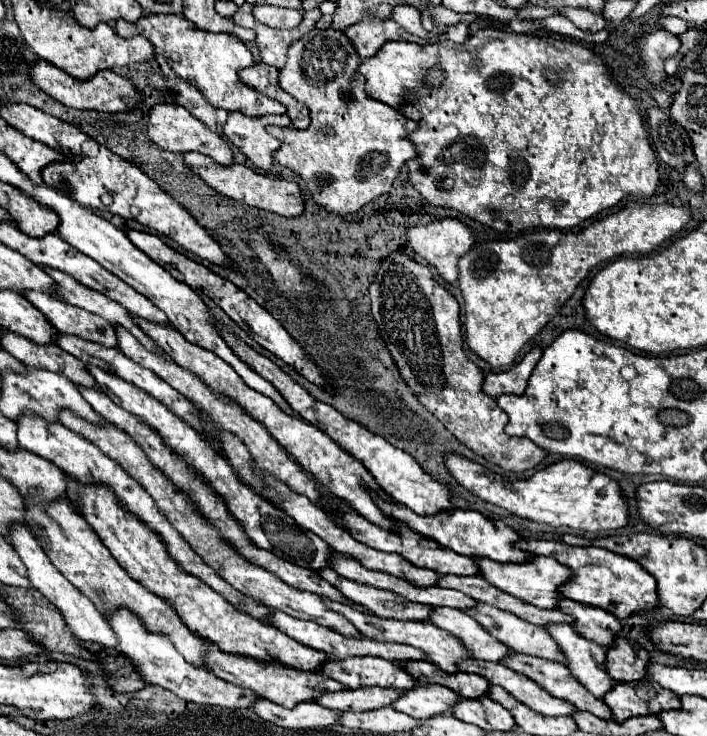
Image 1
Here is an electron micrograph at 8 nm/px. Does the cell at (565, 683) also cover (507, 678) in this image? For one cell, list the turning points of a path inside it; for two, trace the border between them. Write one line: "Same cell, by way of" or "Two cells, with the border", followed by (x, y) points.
Two cells, with the border (501, 662), (503, 666), (521, 672), (521, 674), (533, 679), (534, 683), (550, 692), (550, 695), (573, 703), (577, 710)

